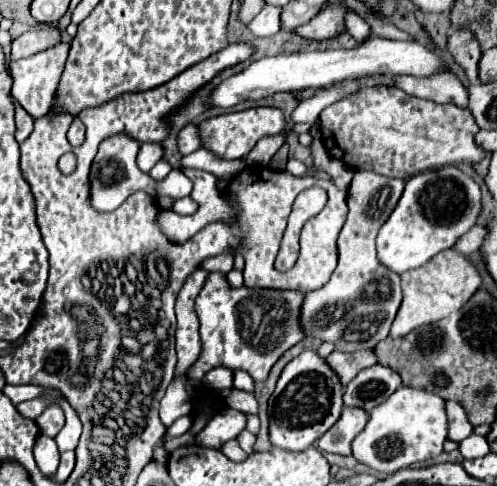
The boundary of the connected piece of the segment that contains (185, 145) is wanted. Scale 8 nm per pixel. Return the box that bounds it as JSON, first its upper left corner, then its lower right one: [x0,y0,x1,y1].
[179,123,201,155]

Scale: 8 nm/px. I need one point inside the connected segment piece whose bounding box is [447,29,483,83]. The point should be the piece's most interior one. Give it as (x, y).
(462, 43)

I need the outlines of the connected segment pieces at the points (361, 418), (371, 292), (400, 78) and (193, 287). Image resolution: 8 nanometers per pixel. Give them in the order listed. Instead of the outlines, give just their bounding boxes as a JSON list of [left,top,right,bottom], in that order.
[[317,407,367,455],[301,171,405,351],[393,71,469,109],[175,267,207,377]]

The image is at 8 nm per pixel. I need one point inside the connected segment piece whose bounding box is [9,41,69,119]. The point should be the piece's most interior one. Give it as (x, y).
(35, 78)

